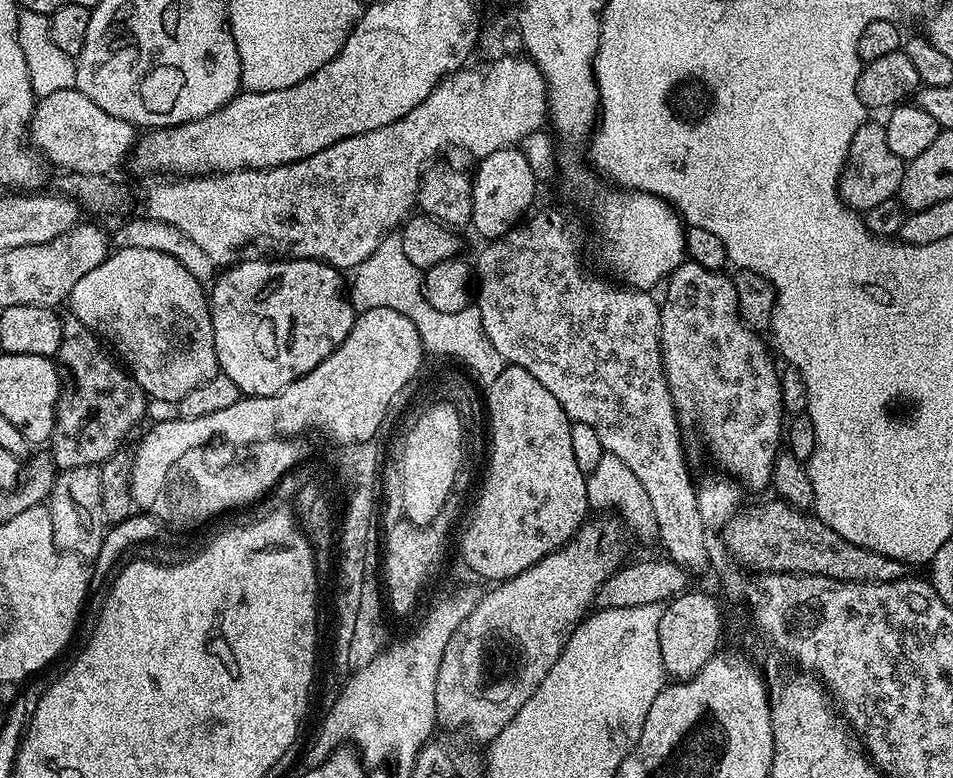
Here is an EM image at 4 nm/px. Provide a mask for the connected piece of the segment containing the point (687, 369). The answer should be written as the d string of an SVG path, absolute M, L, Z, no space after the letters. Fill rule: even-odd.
M685 259L683 264L678 265L672 275L667 277L666 285L668 289L664 292L664 300L660 304L660 353L664 363L664 373L666 382L670 390L670 398L676 407L676 414L681 425L693 424L700 431L700 436L704 439L704 444L708 447L710 455L716 459L716 464L721 468L721 473L727 474L731 479L739 482L745 489L769 487L772 480L772 463L776 460L778 453L782 448L782 433L786 428L786 413L782 406L782 392L780 390L780 374L778 364L772 361L772 356L768 353L768 348L759 340L757 333L745 324L740 316L740 307L738 306L738 294L736 285L731 275L723 271L715 272L706 270L706 266L698 266L692 260Z

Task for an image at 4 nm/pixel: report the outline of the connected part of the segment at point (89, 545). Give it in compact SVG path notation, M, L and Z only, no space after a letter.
M78 466L65 468L59 473L52 487L46 507L54 528L54 542L61 552L73 552L85 562L96 559L106 531L102 514L102 478L99 467Z

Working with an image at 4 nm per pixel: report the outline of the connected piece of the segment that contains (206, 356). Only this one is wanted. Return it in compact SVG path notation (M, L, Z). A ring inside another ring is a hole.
M116 248L90 274L74 282L74 290L67 298L72 304L71 315L98 336L112 342L111 347L124 358L127 371L138 382L144 395L156 400L179 402L190 390L202 386L211 376L217 375L216 351L210 296L205 285L182 262L158 250Z

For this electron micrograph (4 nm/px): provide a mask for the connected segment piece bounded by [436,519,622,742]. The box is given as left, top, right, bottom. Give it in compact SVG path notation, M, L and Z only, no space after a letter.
M592 520L581 524L575 536L549 556L543 556L534 566L522 574L497 583L483 593L478 606L454 630L454 638L442 654L442 666L438 666L436 683L436 722L448 730L464 730L469 724L476 728L471 739L490 742L511 722L514 714L526 706L530 694L538 690L542 678L550 674L550 666L558 662L570 634L577 628L590 609L596 604L600 584L606 582L620 568L621 525L612 520Z

